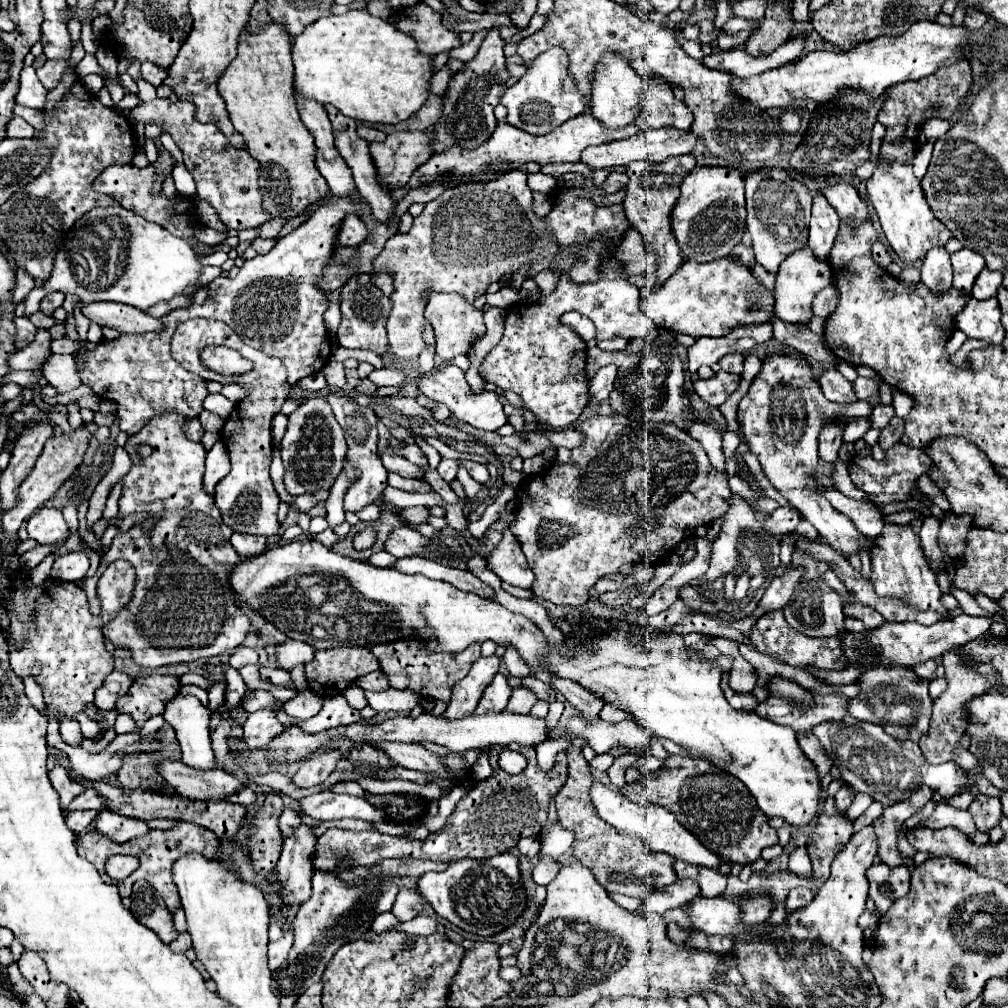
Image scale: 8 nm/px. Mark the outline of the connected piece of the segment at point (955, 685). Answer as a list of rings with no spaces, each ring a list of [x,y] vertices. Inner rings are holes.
[[[946,652],[942,656],[942,664],[946,668],[946,680],[948,680],[948,688],[946,692],[934,702],[934,710],[932,710],[932,722],[930,722],[930,728],[926,732],[926,736],[918,742],[924,758],[930,762],[930,764],[940,764],[944,762],[944,758],[948,758],[948,754],[952,750],[956,750],[956,742],[960,740],[964,728],[966,728],[966,722],[968,722],[968,714],[966,714],[966,708],[964,704],[972,698],[972,696],[978,696],[980,692],[986,692],[990,686],[992,686],[992,680],[982,680],[980,676],[976,676],[976,672],[972,670],[966,670],[960,666],[960,656],[956,652]]]

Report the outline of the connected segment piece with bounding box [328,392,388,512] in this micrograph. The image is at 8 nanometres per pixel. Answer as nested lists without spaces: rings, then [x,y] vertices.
[[[330,392],[328,402],[334,410],[334,416],[336,416],[338,424],[342,426],[342,430],[346,434],[346,442],[348,442],[346,462],[350,462],[356,468],[356,474],[358,474],[358,480],[350,486],[350,490],[344,496],[344,510],[358,512],[364,506],[376,502],[376,498],[380,498],[384,488],[386,488],[386,474],[388,472],[382,466],[382,460],[378,456],[378,446],[376,446],[376,438],[378,438],[376,422],[378,422],[378,418],[376,418],[376,414],[370,406],[360,406],[350,396],[346,396],[342,392]]]

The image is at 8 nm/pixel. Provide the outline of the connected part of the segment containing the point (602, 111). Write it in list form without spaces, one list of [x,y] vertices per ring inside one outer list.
[[[608,52],[596,70],[594,90],[592,90],[592,116],[600,120],[608,130],[618,130],[622,126],[636,124],[638,116],[642,114],[642,108],[640,108],[642,98],[644,98],[642,78],[636,76],[630,64],[624,64],[624,58],[620,54]]]

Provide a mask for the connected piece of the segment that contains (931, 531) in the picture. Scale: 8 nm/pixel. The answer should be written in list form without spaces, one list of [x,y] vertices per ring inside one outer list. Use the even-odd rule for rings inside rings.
[[[928,516],[928,518],[924,518],[922,530],[920,530],[922,550],[932,560],[942,560],[942,552],[940,552],[940,546],[938,546],[938,528],[940,528],[940,522],[934,516]]]

